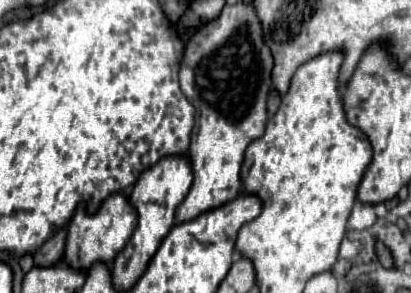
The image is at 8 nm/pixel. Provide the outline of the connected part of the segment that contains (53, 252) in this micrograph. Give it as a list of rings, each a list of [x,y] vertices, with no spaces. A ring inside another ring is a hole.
[[[61,229],[57,235],[53,235],[41,245],[41,249],[33,255],[35,267],[53,267],[59,263],[65,249],[65,235],[65,229]]]

